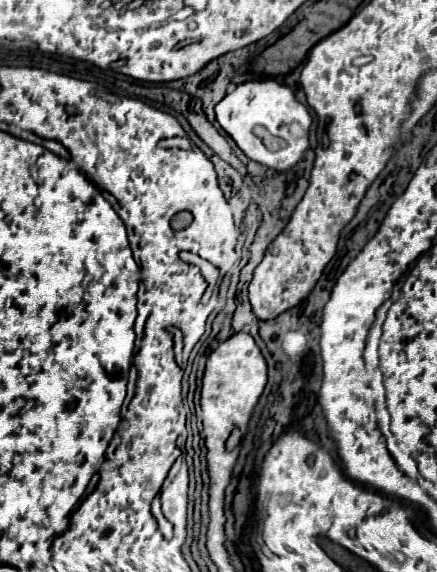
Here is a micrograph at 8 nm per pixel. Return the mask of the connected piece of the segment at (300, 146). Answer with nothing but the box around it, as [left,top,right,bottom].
[216,79,312,173]

